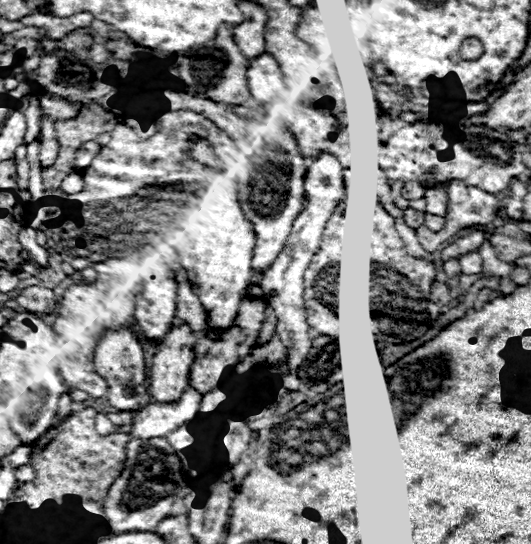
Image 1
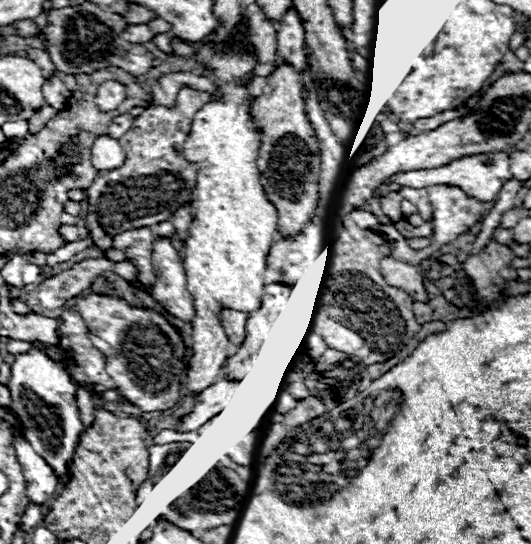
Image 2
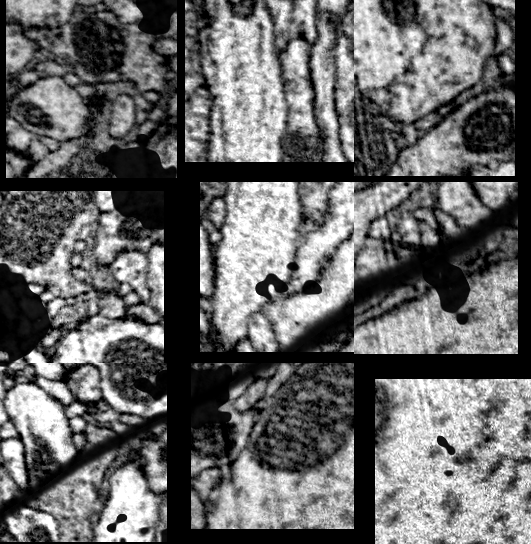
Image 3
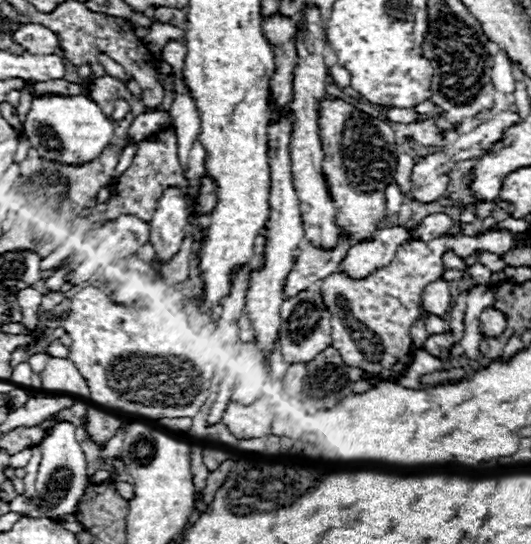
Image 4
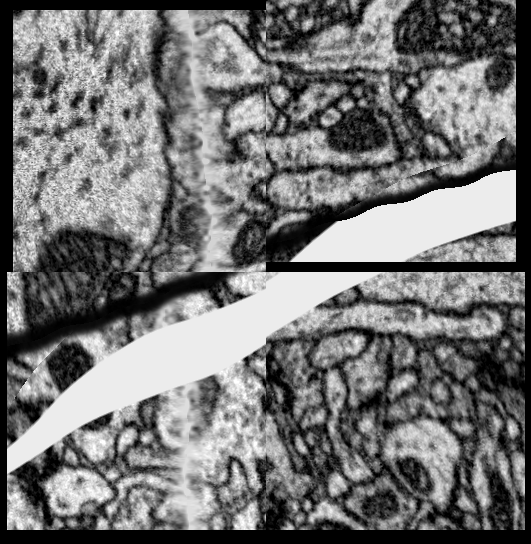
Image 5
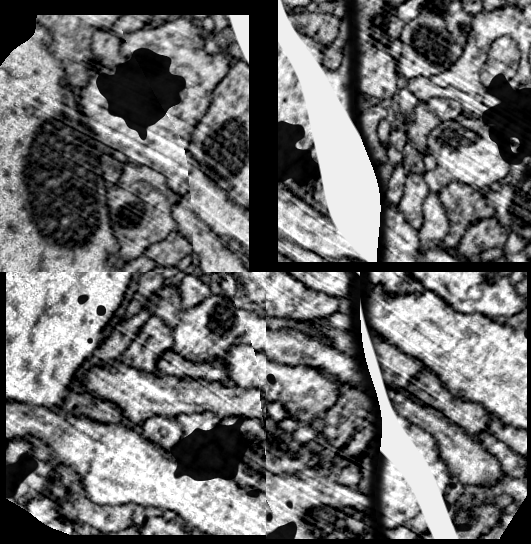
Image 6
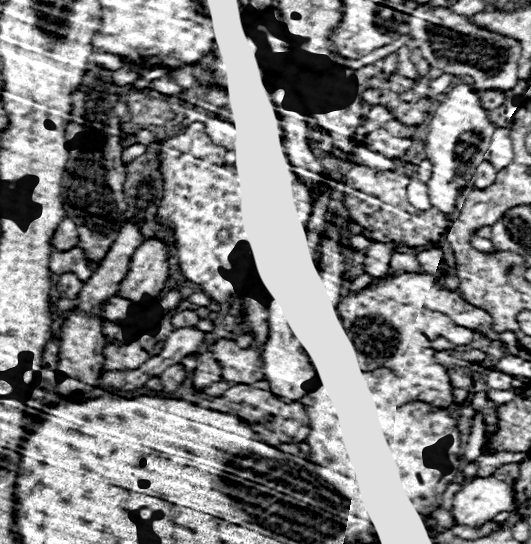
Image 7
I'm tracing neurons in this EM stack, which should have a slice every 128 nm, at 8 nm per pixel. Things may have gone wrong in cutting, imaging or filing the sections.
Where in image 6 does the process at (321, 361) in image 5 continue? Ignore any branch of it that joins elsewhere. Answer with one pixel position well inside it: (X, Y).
(399, 247)

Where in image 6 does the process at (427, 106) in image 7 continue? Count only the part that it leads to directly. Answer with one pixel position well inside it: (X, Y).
(460, 204)

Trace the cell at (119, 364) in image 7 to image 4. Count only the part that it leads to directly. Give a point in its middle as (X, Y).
(388, 304)

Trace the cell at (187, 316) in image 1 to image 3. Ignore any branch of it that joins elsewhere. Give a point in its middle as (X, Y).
(263, 339)

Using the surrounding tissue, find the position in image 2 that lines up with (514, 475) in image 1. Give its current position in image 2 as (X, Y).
(477, 484)

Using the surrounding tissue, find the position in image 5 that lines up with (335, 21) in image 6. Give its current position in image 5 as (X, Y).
(211, 491)

